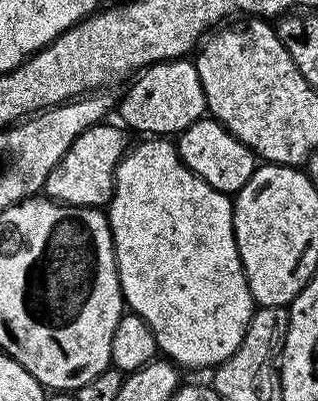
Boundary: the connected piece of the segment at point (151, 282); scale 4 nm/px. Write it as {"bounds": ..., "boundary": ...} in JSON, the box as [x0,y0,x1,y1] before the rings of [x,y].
{"bounds":[108,138,256,368],"boundary":[[[169,138],[144,139],[135,147],[133,144],[118,162],[109,196],[108,218],[114,234],[122,297],[125,306],[149,324],[163,356],[183,368],[213,368],[236,353],[256,310],[234,236],[234,204],[226,191],[209,184],[186,166]]]}

